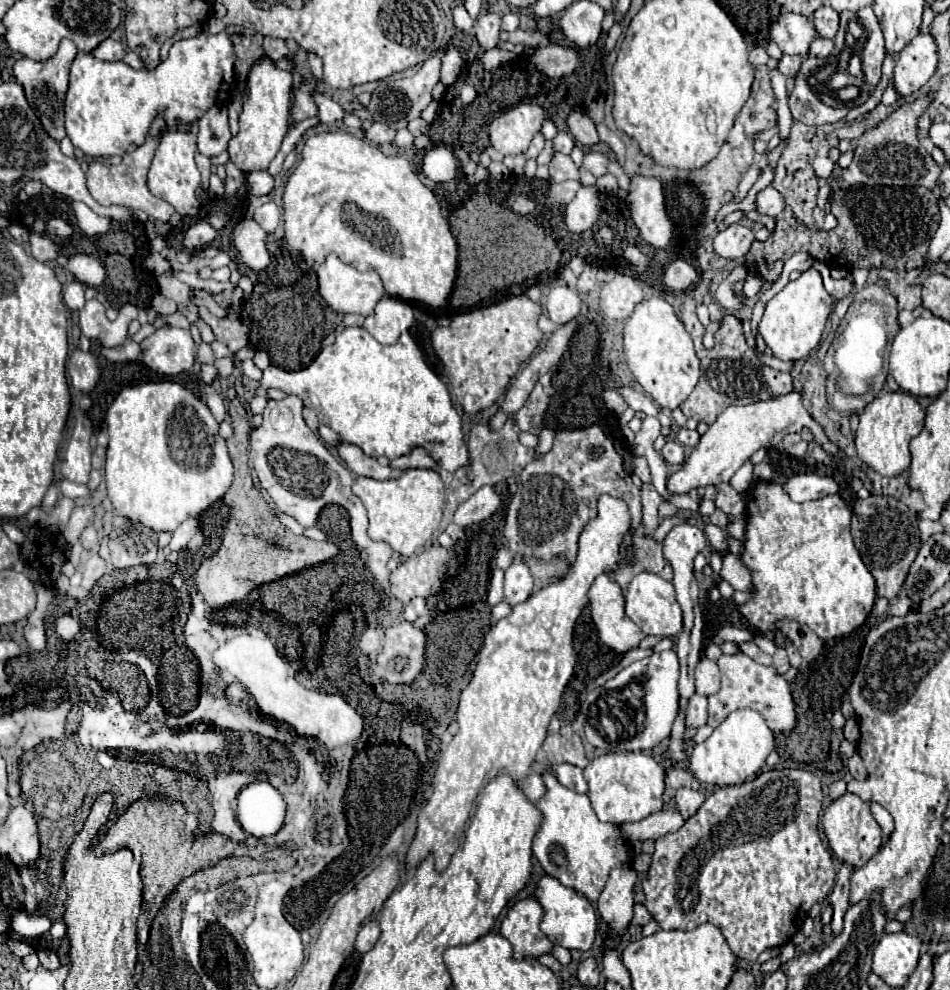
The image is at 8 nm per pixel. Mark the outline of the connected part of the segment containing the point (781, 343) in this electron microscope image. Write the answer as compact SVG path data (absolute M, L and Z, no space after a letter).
M808 269L796 281L790 281L778 295L774 295L766 303L758 331L764 337L766 345L772 349L774 357L782 361L798 361L802 357L808 357L808 353L820 343L832 307L834 307L834 299L824 289L820 273Z

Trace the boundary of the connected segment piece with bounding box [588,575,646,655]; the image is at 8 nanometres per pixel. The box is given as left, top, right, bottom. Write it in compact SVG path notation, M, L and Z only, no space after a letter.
M600 575L592 583L588 599L598 637L604 645L618 655L624 655L640 645L646 635L634 621L630 621L630 617L624 615L624 597L612 577Z

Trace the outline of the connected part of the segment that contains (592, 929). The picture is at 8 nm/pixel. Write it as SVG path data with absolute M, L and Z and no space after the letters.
M542 877L538 881L536 897L538 897L538 903L544 907L544 919L540 923L540 929L552 943L558 943L566 949L578 949L578 951L588 951L592 947L596 939L598 921L596 921L594 907L584 895L580 895L570 887L564 887L554 877Z

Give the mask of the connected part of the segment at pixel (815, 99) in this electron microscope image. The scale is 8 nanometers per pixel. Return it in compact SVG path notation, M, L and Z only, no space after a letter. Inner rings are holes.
M798 71L796 75L796 83L792 93L788 95L788 105L792 111L792 117L796 121L802 121L806 125L824 125L824 123L836 123L840 119L844 119L848 107L830 107L826 105L818 93L808 93L810 85L802 85L808 83L808 79L800 77L802 71Z

